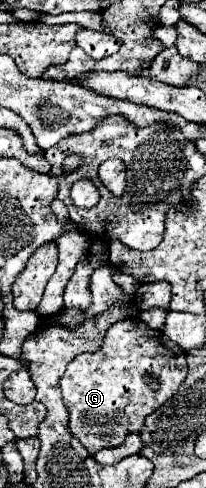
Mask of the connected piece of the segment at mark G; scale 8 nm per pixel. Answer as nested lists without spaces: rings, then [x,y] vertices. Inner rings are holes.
[[[139,318],[121,320],[107,330],[99,352],[77,356],[61,378],[63,402],[69,410],[69,430],[89,454],[121,446],[127,434],[141,432],[145,418],[161,408],[179,390],[185,378],[185,352],[175,342],[145,326]],[[147,372],[159,378],[161,386],[157,390],[145,386]]]

